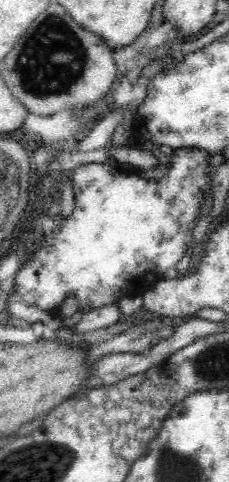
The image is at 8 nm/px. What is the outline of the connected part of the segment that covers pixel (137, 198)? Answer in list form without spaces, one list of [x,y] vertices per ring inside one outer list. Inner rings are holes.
[[[174,148],[172,154],[170,154],[171,160],[168,164],[160,164],[158,167],[151,170],[140,170],[134,168],[130,164],[119,165],[120,167],[128,167],[130,170],[122,170],[122,172],[116,172],[117,164],[114,166],[103,164],[83,164],[78,165],[74,172],[74,198],[76,205],[74,206],[74,214],[62,224],[60,232],[52,238],[52,240],[46,240],[44,242],[44,248],[38,248],[34,254],[30,254],[30,258],[24,262],[24,266],[20,268],[18,276],[16,276],[16,294],[20,294],[20,298],[28,298],[32,300],[38,308],[41,308],[44,312],[50,312],[50,314],[59,313],[59,307],[64,298],[68,294],[74,294],[78,296],[78,304],[80,308],[84,306],[90,306],[90,308],[97,309],[98,306],[106,306],[118,300],[121,296],[128,296],[128,294],[136,294],[138,288],[142,290],[150,290],[160,280],[164,280],[167,270],[175,268],[177,264],[185,257],[189,249],[192,249],[191,242],[193,240],[193,230],[196,228],[196,224],[200,219],[200,211],[202,210],[205,199],[209,196],[213,201],[213,195],[211,190],[212,184],[212,168],[209,163],[210,154],[200,148]]]

